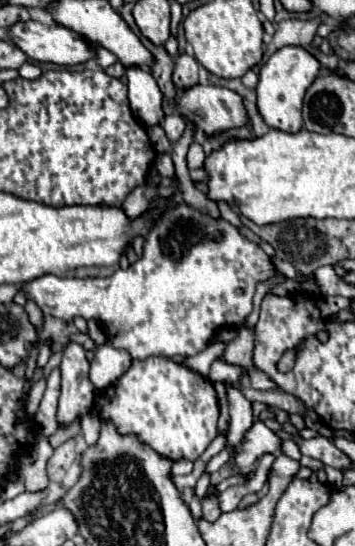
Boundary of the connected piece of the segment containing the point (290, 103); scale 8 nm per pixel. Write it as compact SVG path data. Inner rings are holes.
M287 45L279 49L279 53L271 55L271 59L261 67L257 83L257 107L269 127L287 133L297 133L303 127L301 119L303 97L307 87L319 75L319 71L321 71L319 61L307 49L299 49L299 45Z

